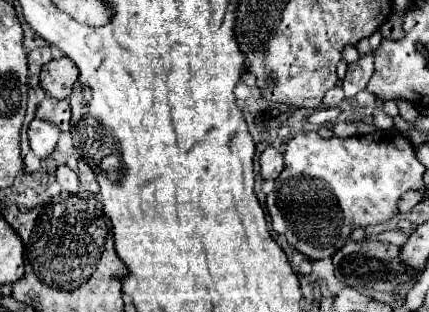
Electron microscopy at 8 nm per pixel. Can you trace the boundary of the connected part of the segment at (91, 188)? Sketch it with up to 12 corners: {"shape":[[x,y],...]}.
{"shape":[[80,160],[80,189],[98,193],[99,183],[93,170]]}

